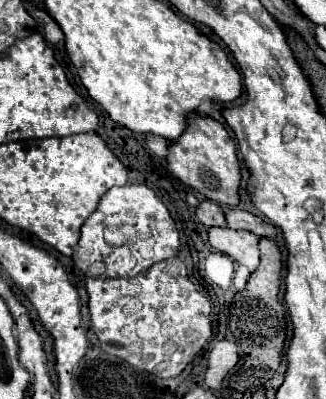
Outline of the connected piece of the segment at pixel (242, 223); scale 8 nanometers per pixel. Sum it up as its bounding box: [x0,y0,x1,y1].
[225,208,277,238]

